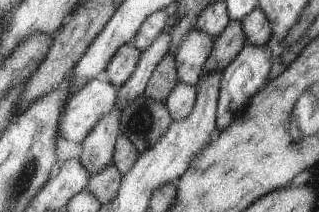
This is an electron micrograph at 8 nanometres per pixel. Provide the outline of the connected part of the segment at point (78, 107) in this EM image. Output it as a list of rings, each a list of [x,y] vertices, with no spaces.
[[[105,77],[91,79],[77,92],[73,92],[65,105],[64,115],[60,120],[59,135],[65,140],[83,144],[97,123],[113,109],[117,103],[119,89]]]

